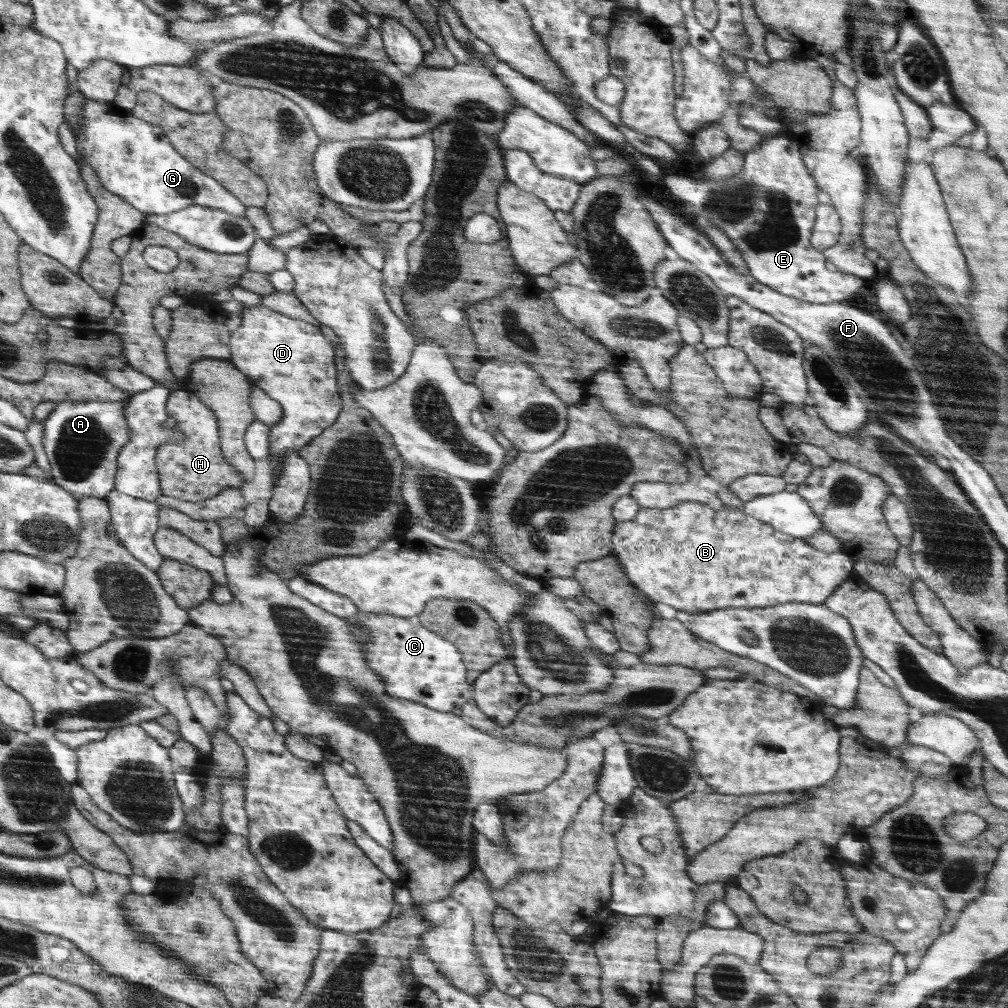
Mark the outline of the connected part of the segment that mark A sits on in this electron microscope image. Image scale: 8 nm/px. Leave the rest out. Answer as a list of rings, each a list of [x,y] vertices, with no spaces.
[[[128,399],[118,402],[74,402],[64,400],[58,402],[54,412],[42,421],[43,447],[50,462],[53,481],[64,487],[69,493],[82,500],[93,496],[106,499],[106,494],[115,489],[117,475],[117,456],[120,449],[128,442],[129,428],[126,422],[126,406]]]

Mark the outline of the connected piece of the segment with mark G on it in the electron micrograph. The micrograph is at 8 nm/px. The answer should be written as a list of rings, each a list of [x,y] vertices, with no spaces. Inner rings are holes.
[[[85,98],[83,114],[81,114],[81,128],[75,138],[77,152],[84,161],[91,164],[104,188],[131,203],[136,210],[143,211],[144,215],[148,213],[168,214],[188,206],[200,205],[247,218],[245,212],[247,212],[248,206],[240,202],[240,199],[236,198],[236,195],[232,194],[218,180],[213,179],[211,175],[204,174],[189,160],[178,154],[161,126],[138,118],[132,114],[131,110],[118,106],[114,100],[98,102]]]

